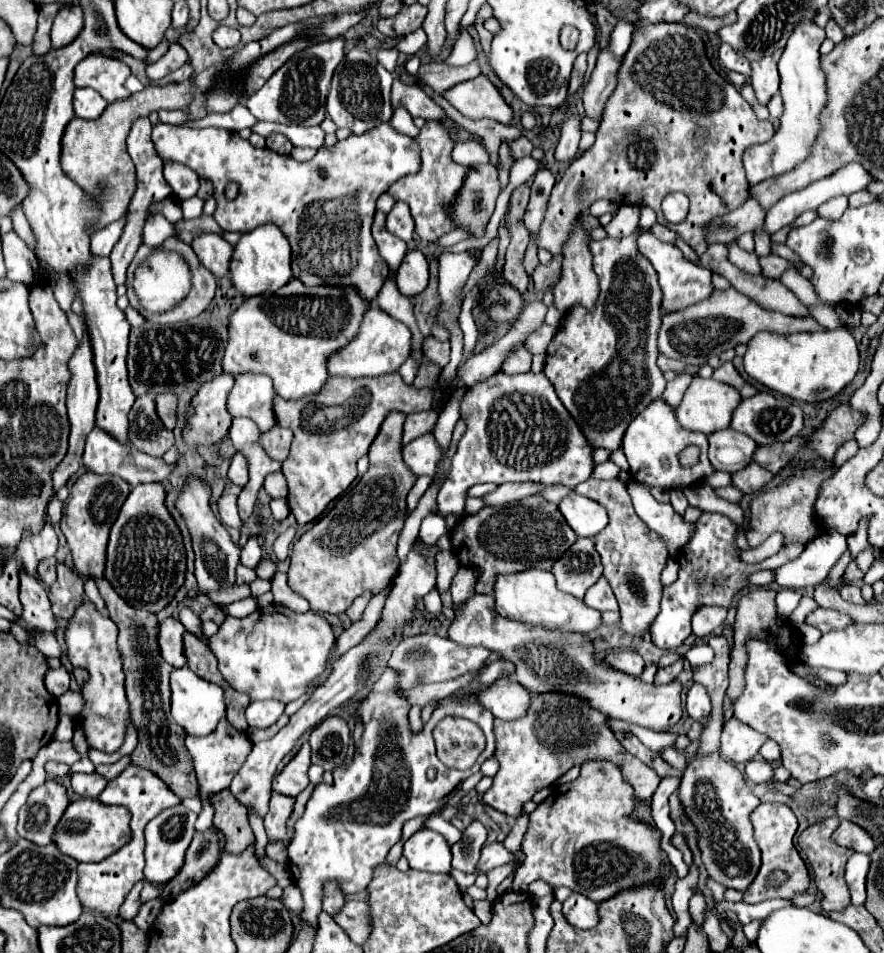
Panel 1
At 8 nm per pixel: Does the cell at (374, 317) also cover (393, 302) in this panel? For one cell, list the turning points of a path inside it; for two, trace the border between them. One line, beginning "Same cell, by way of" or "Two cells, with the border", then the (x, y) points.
Two cells, with the border (375, 304), (379, 305), (395, 320), (399, 320), (399, 322), (402, 322), (411, 330), (412, 345), (410, 354)

